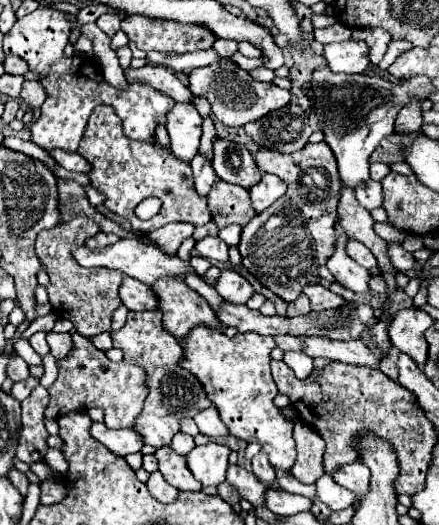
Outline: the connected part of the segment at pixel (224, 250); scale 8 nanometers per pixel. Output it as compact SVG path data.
M204 237L202 241L196 243L194 251L206 259L228 261L228 245L220 237Z

